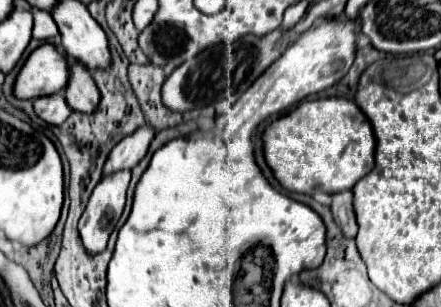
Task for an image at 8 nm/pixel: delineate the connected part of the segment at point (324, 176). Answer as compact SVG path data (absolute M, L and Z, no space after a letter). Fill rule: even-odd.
M315 98L273 120L263 130L263 156L277 182L289 192L337 194L351 190L375 162L375 136L367 116L353 100Z

